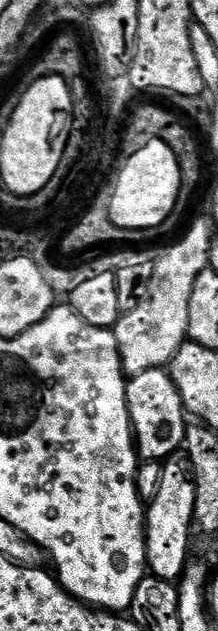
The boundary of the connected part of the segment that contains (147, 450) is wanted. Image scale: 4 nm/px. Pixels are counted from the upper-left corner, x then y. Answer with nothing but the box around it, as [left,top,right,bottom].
[126,368,190,463]

